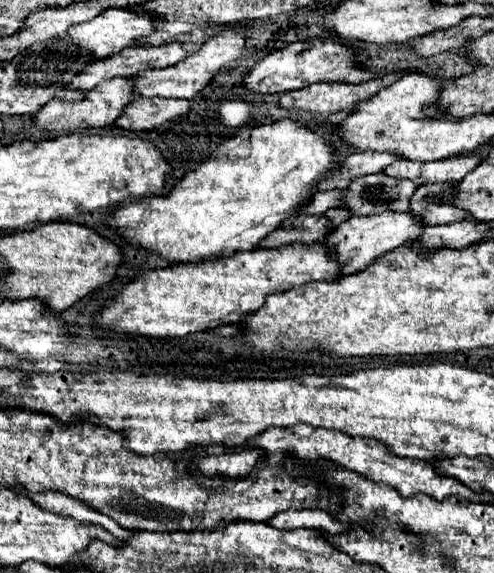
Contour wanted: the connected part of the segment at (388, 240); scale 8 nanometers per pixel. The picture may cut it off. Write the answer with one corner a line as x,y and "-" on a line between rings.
377,213
367,217
351,217
349,221
337,225
329,233
325,243
337,249
339,263
343,265
343,275
349,275
367,269
367,265
371,265
391,249
397,249
401,245
411,245
411,241
415,241
415,237
423,233
423,229
425,225
419,225
419,221
411,217
411,213

